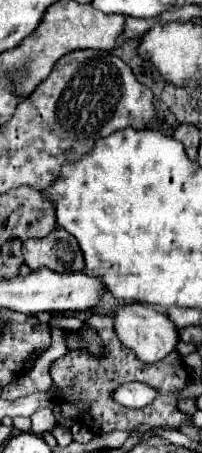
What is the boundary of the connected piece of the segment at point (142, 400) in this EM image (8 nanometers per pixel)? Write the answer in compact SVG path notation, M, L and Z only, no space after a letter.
M140 382L122 384L114 392L114 400L118 400L122 406L128 406L128 408L144 408L154 398L156 398L156 390L148 388L146 384L140 384Z

